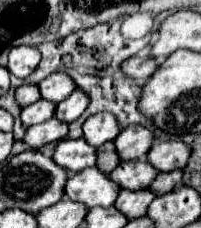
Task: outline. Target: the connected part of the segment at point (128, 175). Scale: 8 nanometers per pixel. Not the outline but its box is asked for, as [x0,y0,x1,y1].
[109,160,159,190]

